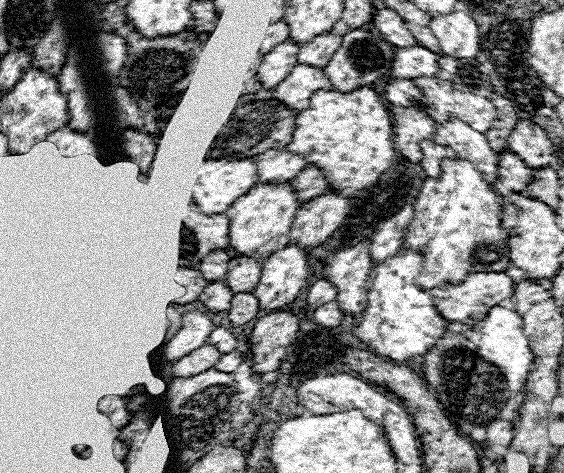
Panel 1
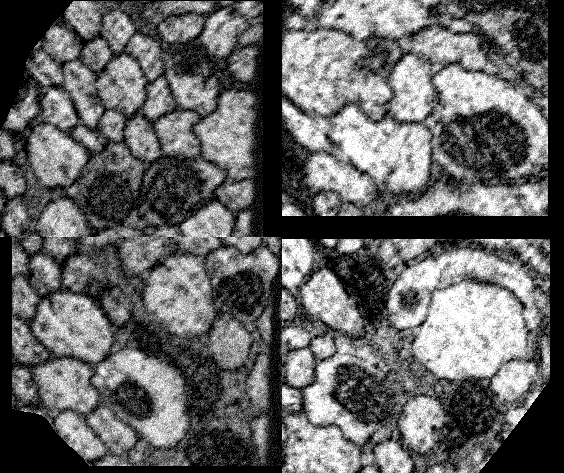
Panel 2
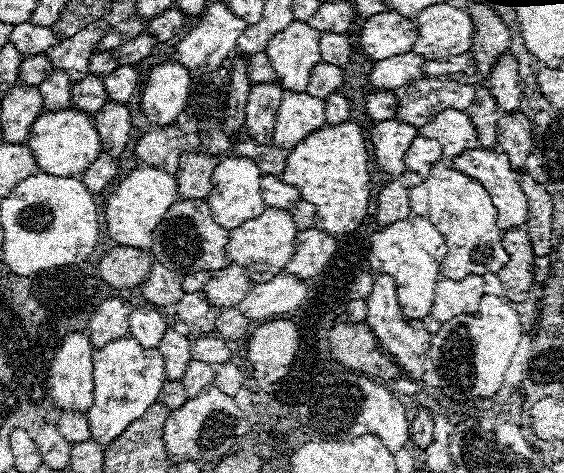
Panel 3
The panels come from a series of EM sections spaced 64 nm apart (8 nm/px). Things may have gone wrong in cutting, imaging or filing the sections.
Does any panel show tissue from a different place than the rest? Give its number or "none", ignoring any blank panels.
none

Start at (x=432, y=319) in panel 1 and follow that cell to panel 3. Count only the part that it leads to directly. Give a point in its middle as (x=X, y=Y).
(x=411, y=253)

